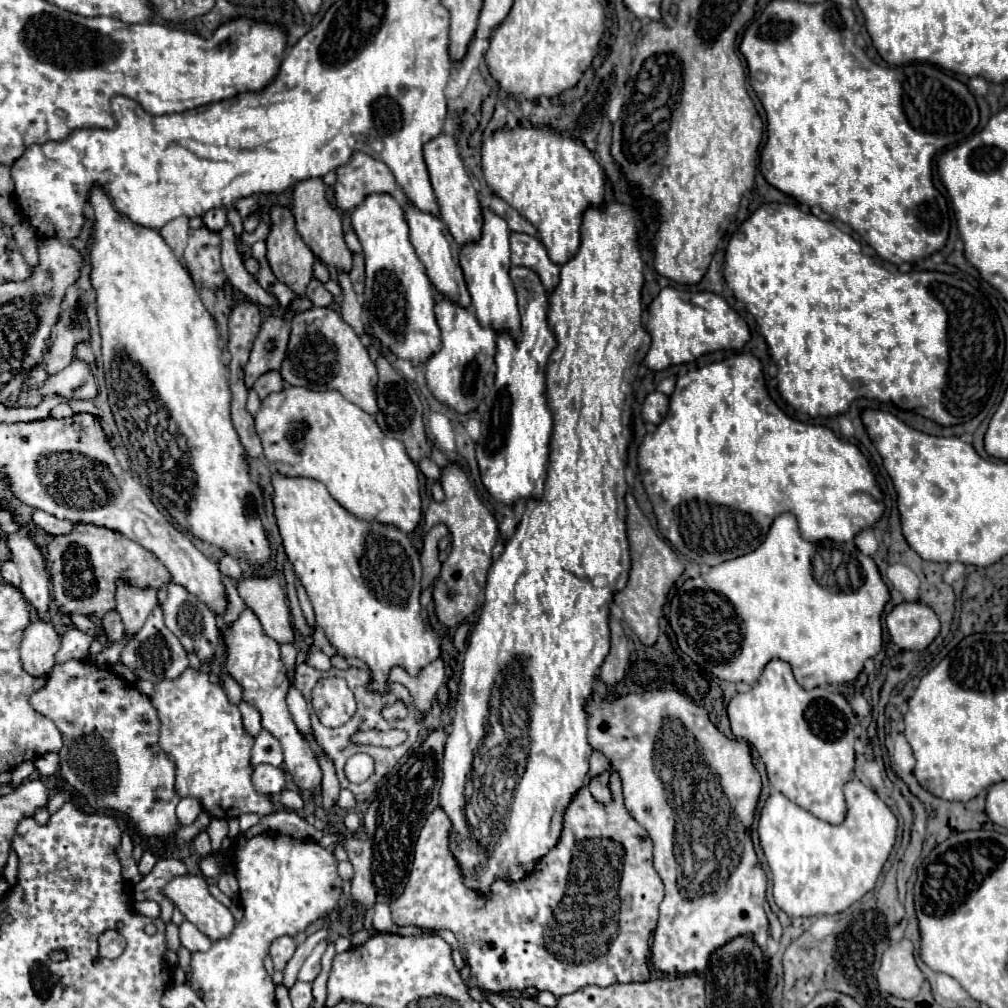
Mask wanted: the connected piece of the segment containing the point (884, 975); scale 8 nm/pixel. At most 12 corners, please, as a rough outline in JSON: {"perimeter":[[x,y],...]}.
{"perimeter":[[911,941],[887,947],[877,983],[893,997],[919,993],[925,977]]}

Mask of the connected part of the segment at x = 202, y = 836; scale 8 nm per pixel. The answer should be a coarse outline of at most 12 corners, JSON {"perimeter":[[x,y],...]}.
{"perimeter":[[207,833],[193,839],[193,847],[201,857],[211,853],[211,839]]}

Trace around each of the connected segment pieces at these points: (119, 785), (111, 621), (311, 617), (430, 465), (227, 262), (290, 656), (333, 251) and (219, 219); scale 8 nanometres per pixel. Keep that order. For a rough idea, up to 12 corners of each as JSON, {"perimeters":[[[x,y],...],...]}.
{"perimeters":[[[53,667],[29,703],[61,775],[145,835],[175,835],[175,767],[147,695]],[[117,609],[105,613],[103,625],[109,641],[119,641],[125,623]],[[297,581],[297,593],[307,625],[315,629],[315,613],[305,589]],[[431,459],[419,461],[425,477],[439,481],[441,469]],[[233,229],[221,231],[221,261],[229,283],[251,301],[285,313],[243,267]],[[291,643],[279,645],[281,659],[289,671],[295,669],[295,647]],[[323,179],[293,189],[293,217],[317,259],[351,269]],[[211,209],[203,215],[203,225],[221,231],[227,223],[225,209]]]}

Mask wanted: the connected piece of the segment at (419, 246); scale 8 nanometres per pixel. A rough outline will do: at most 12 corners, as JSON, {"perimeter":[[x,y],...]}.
{"perimeter":[[403,199],[409,239],[435,289],[471,305],[459,245],[433,213]]}

